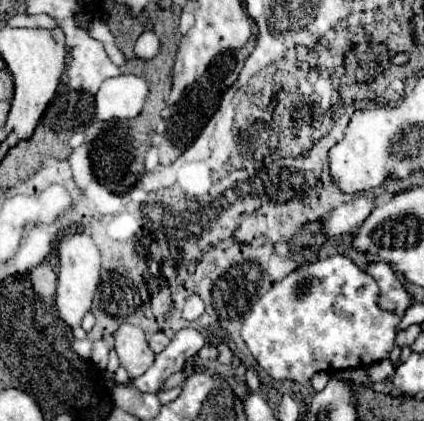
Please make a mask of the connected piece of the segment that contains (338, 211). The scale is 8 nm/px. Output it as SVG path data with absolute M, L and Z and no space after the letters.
M358 194L350 202L334 208L322 220L322 232L326 236L340 236L352 234L370 214L374 202L374 194Z

